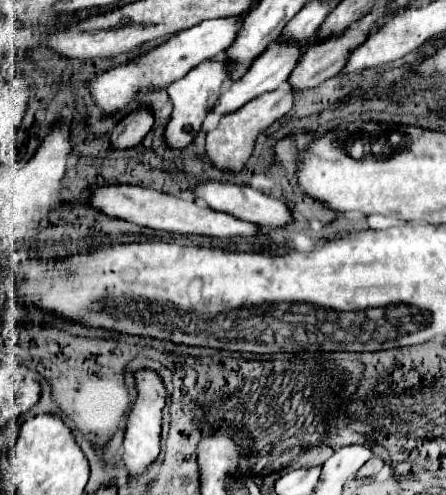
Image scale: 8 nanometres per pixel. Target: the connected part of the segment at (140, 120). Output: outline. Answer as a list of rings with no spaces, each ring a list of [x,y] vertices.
[[[140,105],[138,109],[134,109],[132,113],[128,113],[112,131],[110,135],[110,141],[112,141],[112,147],[120,147],[120,149],[126,149],[126,147],[134,147],[138,145],[144,135],[150,131],[154,123],[154,117],[152,117],[152,109],[150,105]]]

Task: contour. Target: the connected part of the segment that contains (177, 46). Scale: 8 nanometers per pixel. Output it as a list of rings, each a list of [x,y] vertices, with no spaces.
[[[244,15],[208,19],[192,29],[172,35],[168,41],[164,41],[162,45],[152,49],[148,55],[142,55],[140,59],[134,59],[128,65],[116,67],[116,69],[106,71],[100,77],[96,77],[90,85],[94,101],[100,105],[100,109],[104,113],[116,113],[118,109],[124,109],[128,105],[128,101],[134,99],[138,89],[144,89],[144,87],[160,89],[160,87],[170,85],[172,81],[184,77],[184,73],[188,73],[188,69],[196,67],[200,61],[224,53],[236,41],[236,35],[242,29],[242,23],[244,23]]]

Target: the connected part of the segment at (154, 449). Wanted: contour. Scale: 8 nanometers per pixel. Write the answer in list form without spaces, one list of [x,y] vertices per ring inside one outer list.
[[[138,371],[138,391],[140,399],[134,405],[128,425],[126,425],[126,437],[124,437],[124,463],[130,469],[130,473],[144,471],[160,453],[160,425],[162,425],[162,407],[164,407],[164,385],[160,377],[152,371]]]

